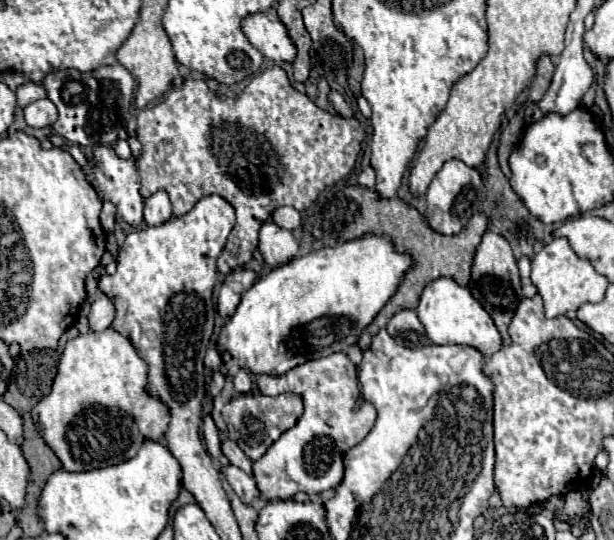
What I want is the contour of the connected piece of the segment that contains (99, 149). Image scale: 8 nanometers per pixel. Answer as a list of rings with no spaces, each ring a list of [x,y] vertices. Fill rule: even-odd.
[[[130,137],[129,141],[131,141],[132,158],[124,160],[108,146],[94,146],[90,166],[82,166],[82,172],[84,172],[84,178],[90,182],[90,186],[96,190],[98,198],[112,202],[116,206],[116,214],[132,228],[138,228],[144,224],[144,218],[142,218],[144,200],[138,192],[140,182],[138,182],[138,170],[136,170],[136,160],[138,160],[138,154],[142,154],[142,144],[136,137]]]

